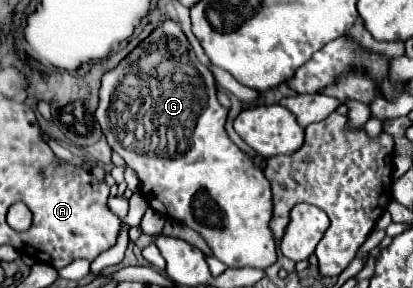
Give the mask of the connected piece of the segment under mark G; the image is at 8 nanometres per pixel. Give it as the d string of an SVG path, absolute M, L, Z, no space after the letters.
M174 20L162 22L116 68L104 74L96 110L108 146L138 174L140 192L156 212L180 220L202 234L214 256L226 266L254 266L264 270L276 262L276 244L268 228L272 192L264 172L254 164L254 158L230 140L226 116L228 110L222 108L216 98L216 80L212 72L198 62L186 34Z

